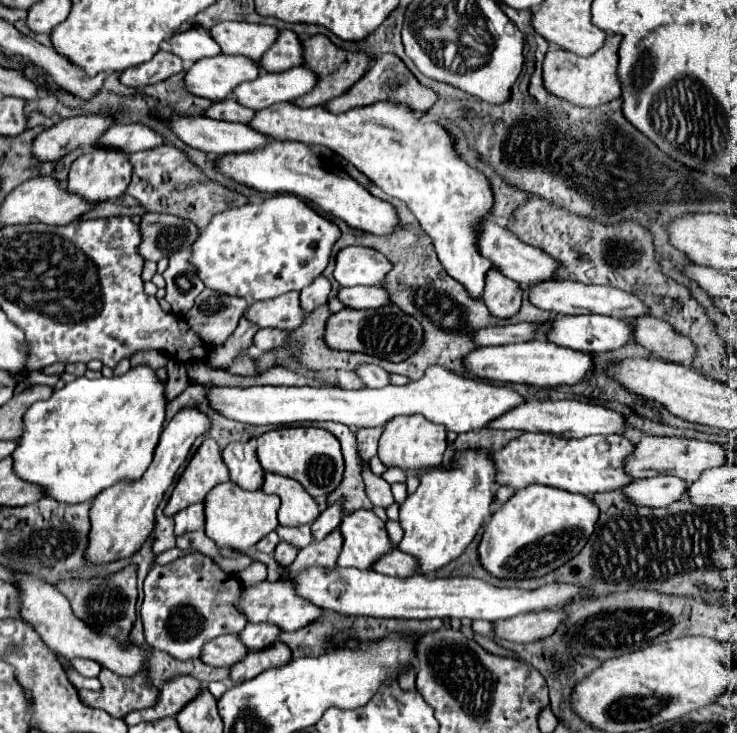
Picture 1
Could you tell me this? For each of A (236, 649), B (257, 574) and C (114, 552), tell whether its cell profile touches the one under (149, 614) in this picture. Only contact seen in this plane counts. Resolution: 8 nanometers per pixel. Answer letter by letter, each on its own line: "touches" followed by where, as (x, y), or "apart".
A: touches (214, 638)
B: touches (239, 579)
C: apart

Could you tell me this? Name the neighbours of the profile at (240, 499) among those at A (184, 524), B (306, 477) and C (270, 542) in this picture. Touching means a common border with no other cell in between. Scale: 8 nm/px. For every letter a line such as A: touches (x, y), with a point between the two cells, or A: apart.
A: touches (204, 515)
B: apart
C: touches (263, 537)

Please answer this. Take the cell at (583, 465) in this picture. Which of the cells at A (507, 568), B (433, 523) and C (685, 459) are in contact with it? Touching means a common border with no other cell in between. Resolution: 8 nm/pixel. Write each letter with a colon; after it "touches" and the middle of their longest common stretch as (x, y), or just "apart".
A: touches (550, 486)
B: touches (493, 468)
C: touches (624, 460)

